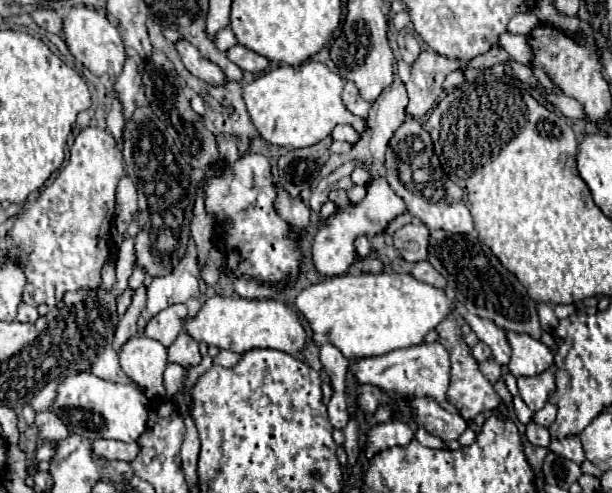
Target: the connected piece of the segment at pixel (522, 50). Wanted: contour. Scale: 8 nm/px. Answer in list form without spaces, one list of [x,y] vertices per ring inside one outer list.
[[[508,32],[502,34],[500,38],[500,46],[508,50],[508,54],[522,62],[522,64],[530,64],[532,62],[532,48],[528,46],[528,40],[524,36],[510,36]]]

